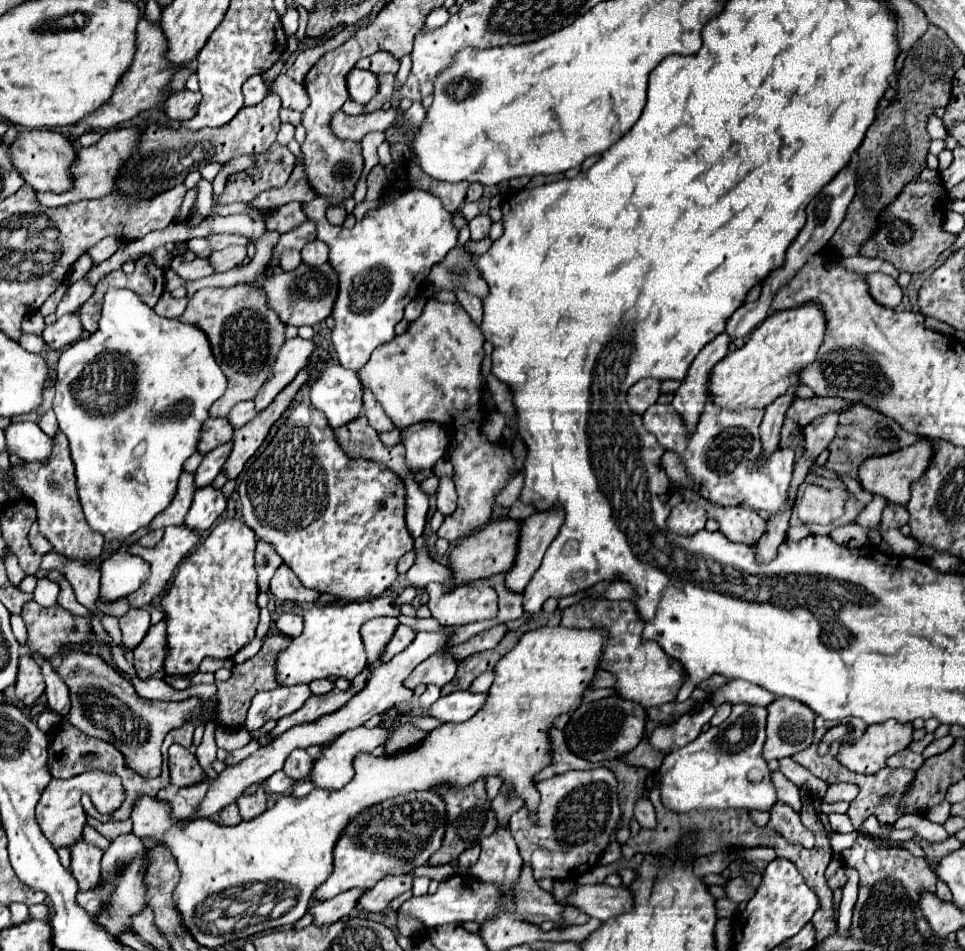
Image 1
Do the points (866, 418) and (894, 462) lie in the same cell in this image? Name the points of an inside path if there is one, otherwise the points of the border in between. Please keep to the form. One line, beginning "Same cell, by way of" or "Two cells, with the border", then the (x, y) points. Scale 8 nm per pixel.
Two cells, with the border (858, 478), (860, 466), (869, 457), (894, 453), (903, 447), (913, 445), (920, 438)

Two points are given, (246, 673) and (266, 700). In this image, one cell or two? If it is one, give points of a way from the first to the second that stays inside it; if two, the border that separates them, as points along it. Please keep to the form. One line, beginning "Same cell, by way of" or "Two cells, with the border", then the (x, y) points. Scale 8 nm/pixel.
Two cells, with the border (245, 728), (247, 711), (249, 710), (253, 697), (257, 695), (257, 693), (260, 693), (261, 691), (277, 689), (277, 687), (280, 686)

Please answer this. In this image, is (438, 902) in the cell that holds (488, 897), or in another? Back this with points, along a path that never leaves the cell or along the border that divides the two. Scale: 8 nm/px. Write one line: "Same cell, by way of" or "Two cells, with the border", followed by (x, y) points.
Same cell, by way of (468, 904)

